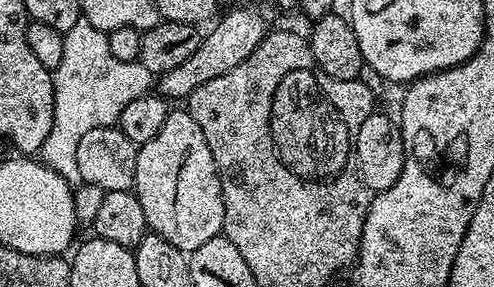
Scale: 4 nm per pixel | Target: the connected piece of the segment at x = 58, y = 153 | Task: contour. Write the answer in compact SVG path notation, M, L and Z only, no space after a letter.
M79 19L68 32L63 33L63 53L61 62L53 70L55 81L55 105L53 106L53 126L49 129L49 138L40 146L37 156L47 167L52 168L61 178L65 178L68 184L75 186L80 183L77 170L77 145L81 138L89 130L97 127L109 127L118 125L121 118L121 110L129 106L136 98L148 95L153 88L153 73L145 70L145 66L138 60L133 62L117 62L113 53L109 50L107 33L97 30L88 20Z

